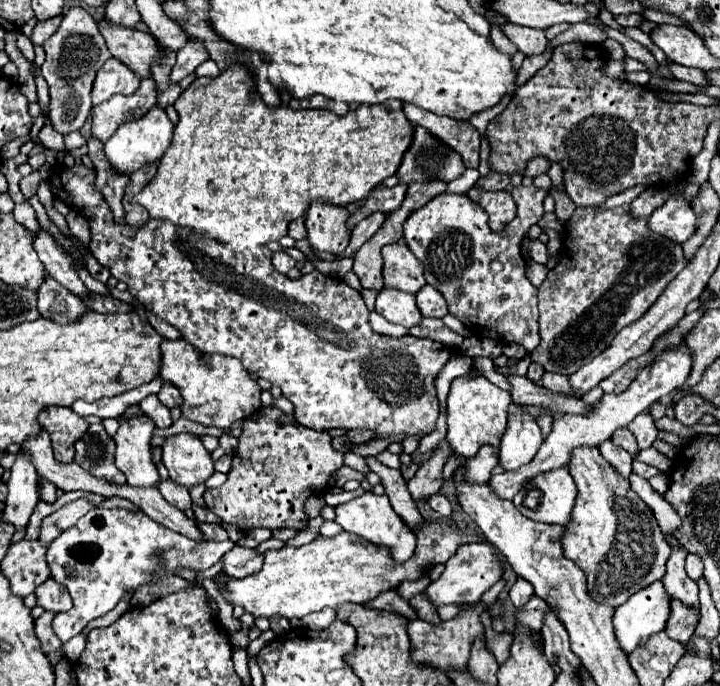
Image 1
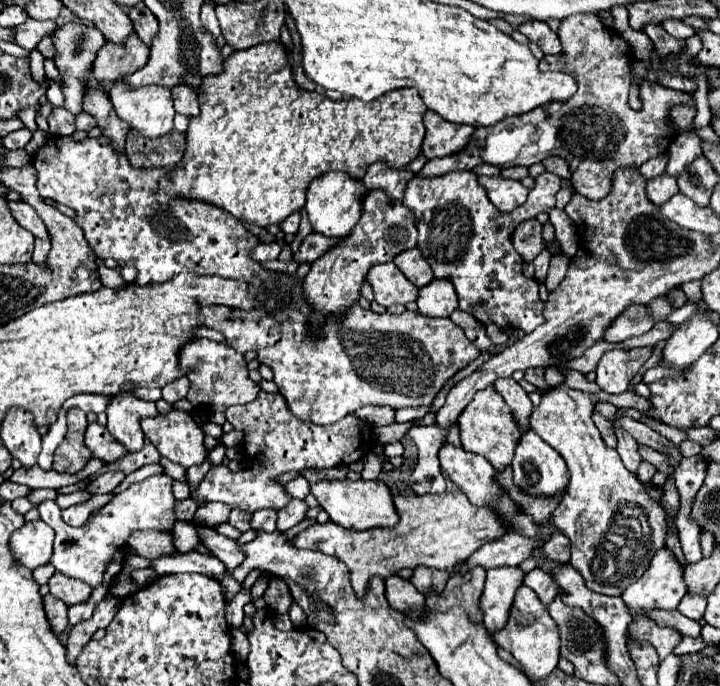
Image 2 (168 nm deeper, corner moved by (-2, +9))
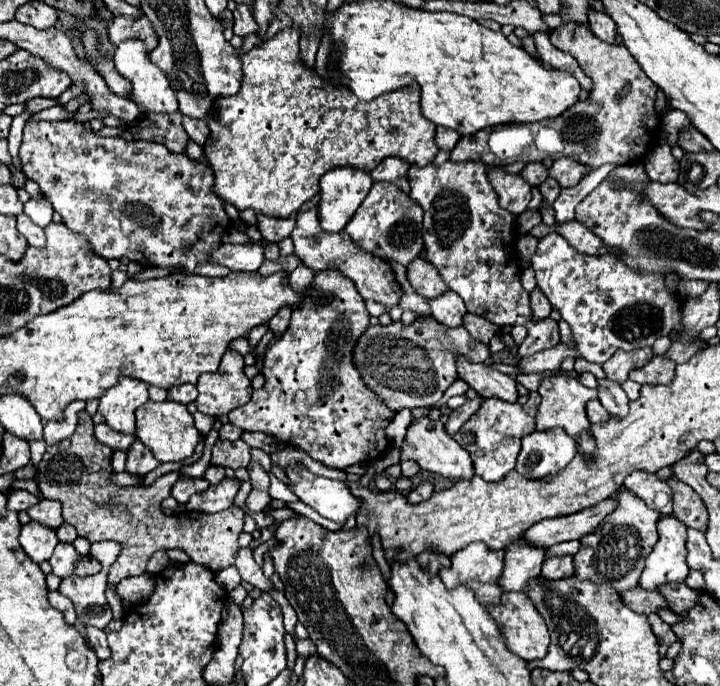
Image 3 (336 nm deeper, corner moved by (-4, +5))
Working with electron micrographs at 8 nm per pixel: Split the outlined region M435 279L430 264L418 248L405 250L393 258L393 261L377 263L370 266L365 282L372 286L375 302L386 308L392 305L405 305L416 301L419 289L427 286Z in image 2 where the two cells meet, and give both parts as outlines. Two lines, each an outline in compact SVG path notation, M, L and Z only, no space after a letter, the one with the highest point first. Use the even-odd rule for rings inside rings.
M418 248L405 250L393 258L394 265L402 271L402 274L417 288L427 286L435 279L430 264L424 259L424 255Z
M393 261L370 266L365 282L372 286L375 302L386 308L416 301L419 288L414 286Z

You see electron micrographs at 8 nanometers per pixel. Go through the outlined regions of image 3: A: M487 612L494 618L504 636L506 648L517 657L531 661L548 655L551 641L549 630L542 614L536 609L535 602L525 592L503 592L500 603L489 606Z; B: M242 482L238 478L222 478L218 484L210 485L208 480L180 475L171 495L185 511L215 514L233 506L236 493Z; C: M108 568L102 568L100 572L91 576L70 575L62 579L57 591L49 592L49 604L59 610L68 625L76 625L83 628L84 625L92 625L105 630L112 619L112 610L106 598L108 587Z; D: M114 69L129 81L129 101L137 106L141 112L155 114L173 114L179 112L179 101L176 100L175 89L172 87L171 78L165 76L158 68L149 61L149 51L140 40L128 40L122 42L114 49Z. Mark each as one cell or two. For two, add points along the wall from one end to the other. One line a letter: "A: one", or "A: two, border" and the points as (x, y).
A: one
B: two, border (211, 485), (195, 493), (183, 507)
C: two, border (56, 591), (59, 591), (71, 601), (76, 615), (76, 624)
D: one

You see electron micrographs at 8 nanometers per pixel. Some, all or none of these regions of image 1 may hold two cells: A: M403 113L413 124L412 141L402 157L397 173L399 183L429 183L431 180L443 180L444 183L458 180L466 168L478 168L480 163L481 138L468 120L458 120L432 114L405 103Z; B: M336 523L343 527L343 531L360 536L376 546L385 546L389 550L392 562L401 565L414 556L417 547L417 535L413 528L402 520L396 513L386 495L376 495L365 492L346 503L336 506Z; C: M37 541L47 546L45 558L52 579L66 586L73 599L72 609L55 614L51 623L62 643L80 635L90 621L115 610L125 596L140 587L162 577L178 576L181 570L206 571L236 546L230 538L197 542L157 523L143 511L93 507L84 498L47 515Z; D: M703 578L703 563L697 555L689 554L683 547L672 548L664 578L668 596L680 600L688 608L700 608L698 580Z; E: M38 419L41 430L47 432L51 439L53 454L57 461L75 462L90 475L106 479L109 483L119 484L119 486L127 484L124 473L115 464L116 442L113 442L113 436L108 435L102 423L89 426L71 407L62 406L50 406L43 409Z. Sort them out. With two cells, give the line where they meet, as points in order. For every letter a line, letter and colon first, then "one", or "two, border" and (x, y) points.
A: two, border (413, 126), (425, 126), (460, 156), (465, 168)
B: one
C: two, border (93, 507), (71, 526), (60, 532), (48, 546)
D: two, border (688, 553), (684, 560), (684, 569), (696, 582)
E: two, border (89, 426), (73, 444), (73, 461)

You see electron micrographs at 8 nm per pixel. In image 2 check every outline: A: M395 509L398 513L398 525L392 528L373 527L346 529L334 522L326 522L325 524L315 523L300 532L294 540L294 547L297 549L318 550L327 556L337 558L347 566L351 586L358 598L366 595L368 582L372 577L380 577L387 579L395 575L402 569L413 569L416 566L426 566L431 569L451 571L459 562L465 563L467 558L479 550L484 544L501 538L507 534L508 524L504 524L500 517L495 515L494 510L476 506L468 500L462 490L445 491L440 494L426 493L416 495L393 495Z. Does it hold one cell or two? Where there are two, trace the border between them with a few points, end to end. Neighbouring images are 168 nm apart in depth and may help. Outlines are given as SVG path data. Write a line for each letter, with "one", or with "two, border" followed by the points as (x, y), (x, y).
A: one

